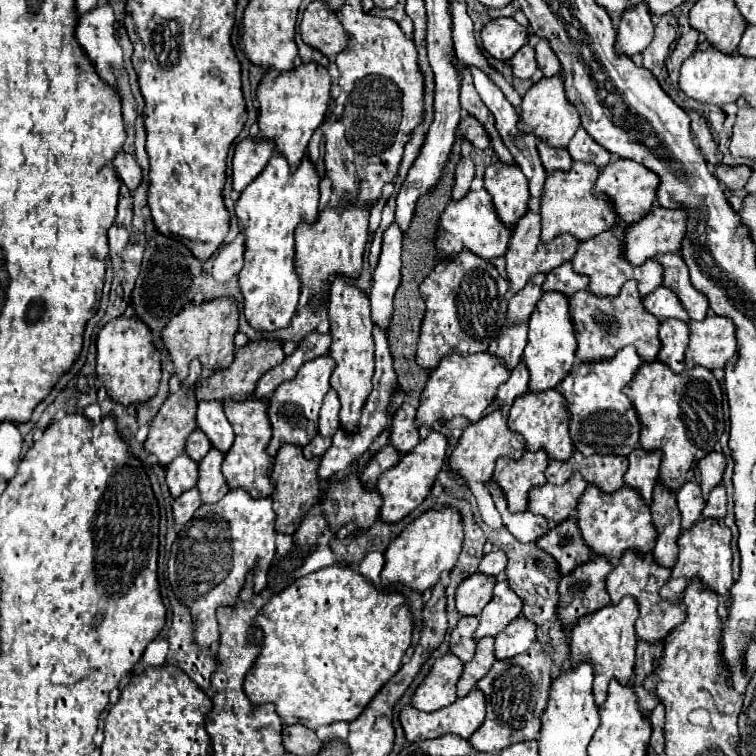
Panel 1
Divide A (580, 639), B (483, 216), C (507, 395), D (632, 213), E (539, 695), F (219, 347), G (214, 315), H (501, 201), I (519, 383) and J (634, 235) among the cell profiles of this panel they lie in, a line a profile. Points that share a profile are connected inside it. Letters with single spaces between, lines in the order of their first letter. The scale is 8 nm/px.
A
B
C I
D
E
F G
H
J

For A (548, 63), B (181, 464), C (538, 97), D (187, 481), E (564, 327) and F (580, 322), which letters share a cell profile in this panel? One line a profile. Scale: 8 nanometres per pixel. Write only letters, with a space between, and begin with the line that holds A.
A
B D
C
E
F

